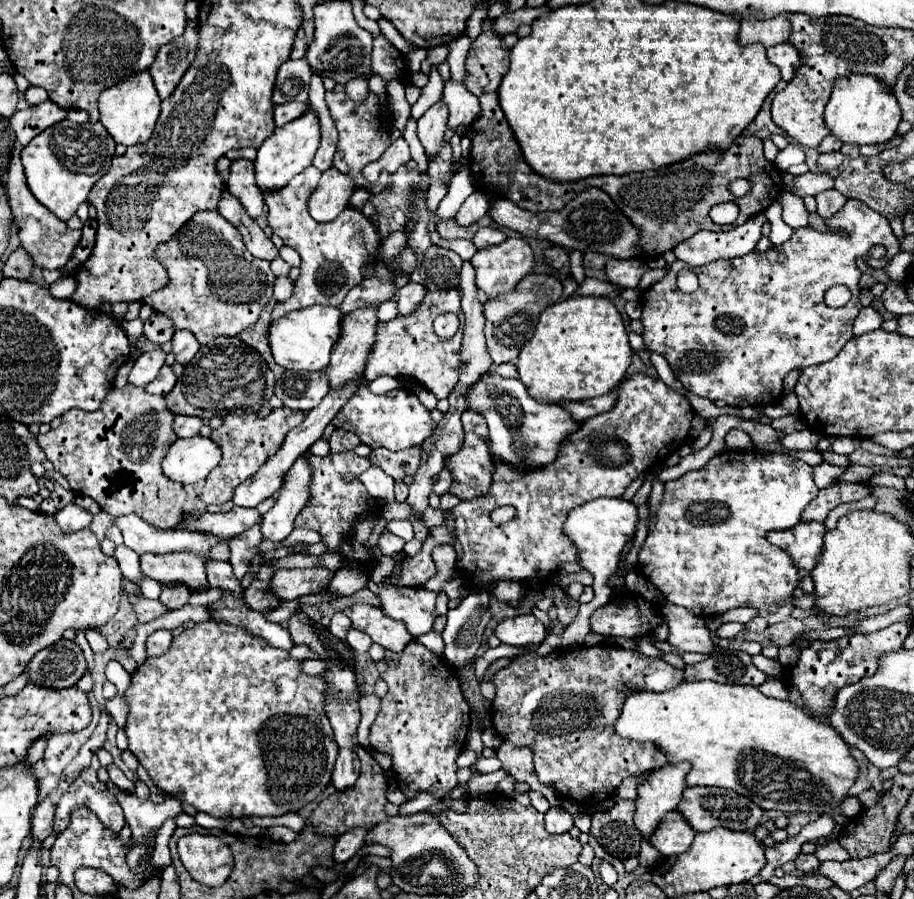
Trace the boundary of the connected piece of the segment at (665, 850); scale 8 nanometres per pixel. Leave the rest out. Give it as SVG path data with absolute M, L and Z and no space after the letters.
M673 810L665 814L657 832L651 836L651 844L663 856L675 856L685 852L691 846L693 836L695 836L695 830L691 830L687 820L683 820L681 812Z

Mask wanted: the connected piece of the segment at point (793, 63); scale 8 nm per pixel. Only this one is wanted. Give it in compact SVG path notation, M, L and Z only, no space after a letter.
M783 42L783 44L777 44L775 48L767 48L767 58L781 68L781 74L783 74L783 80L791 80L799 62L801 62L801 56L799 56L799 50L795 50L795 46L791 42Z

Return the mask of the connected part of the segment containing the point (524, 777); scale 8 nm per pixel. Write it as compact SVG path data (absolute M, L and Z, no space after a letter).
M503 742L497 748L497 758L503 762L503 770L509 776L513 776L517 782L527 782L531 786L531 790L545 794L545 798L549 800L551 806L559 804L557 792L539 784L539 778L535 776L535 768L533 768L533 752L529 748L519 748L511 742Z

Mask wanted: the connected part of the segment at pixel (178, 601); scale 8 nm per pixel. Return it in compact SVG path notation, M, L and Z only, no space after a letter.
M165 584L161 590L161 602L173 610L185 606L189 596L191 596L191 592L183 584Z

